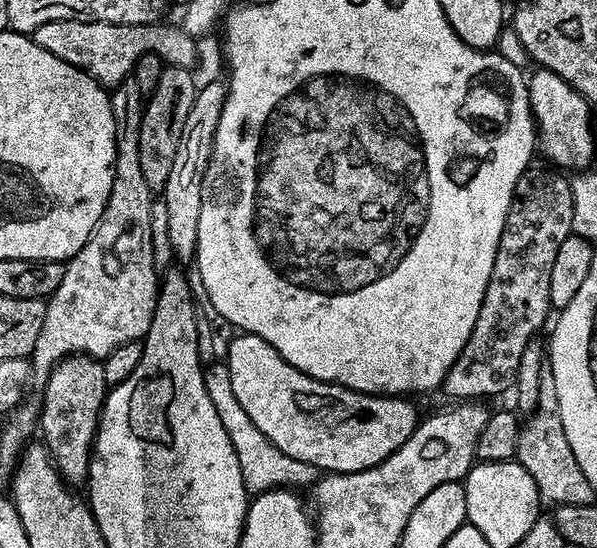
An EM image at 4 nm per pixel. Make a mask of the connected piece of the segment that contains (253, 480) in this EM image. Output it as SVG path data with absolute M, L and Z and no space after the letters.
M223 361L210 365L204 372L206 392L210 395L210 404L214 404L214 412L218 412L218 420L222 420L222 428L226 428L226 436L230 436L230 444L234 444L234 453L238 456L238 468L242 468L242 484L249 495L265 494L268 490L283 490L285 488L311 487L318 477L318 471L308 463L294 460L285 452L276 448L258 430L257 425L247 416L245 409L234 396L233 385L230 382L230 372Z

